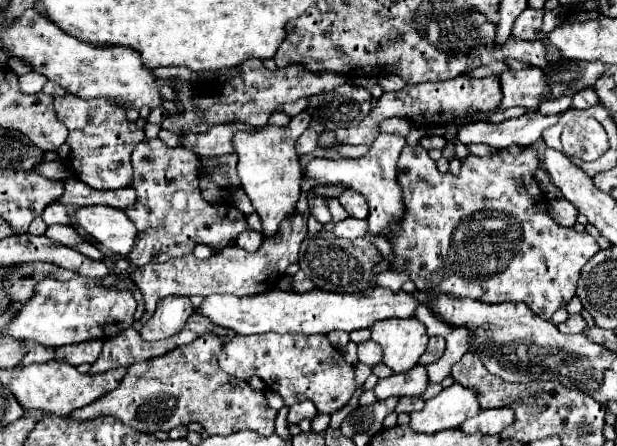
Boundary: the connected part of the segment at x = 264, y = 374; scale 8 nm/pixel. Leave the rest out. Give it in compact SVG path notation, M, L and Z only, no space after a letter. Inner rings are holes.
M269 332L269 334L253 334L253 336L235 336L221 350L219 364L225 372L229 372L231 376L237 376L239 380L259 376L267 384L267 390L277 392L283 398L285 406L291 406L291 404L301 402L301 400L311 400L317 406L319 414L333 414L335 410L343 408L357 390L353 366L345 362L343 354L339 350L335 350L329 344L327 336L323 336L323 334L301 336L301 334L275 334L275 332Z

